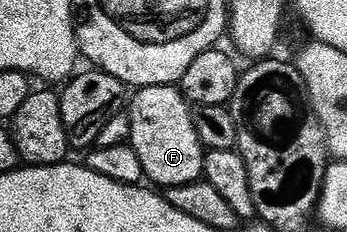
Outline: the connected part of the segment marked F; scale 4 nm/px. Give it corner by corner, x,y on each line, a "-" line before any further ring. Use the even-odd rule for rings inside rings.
164,84
154,88
138,88
127,104
129,117
128,143
143,162
145,180
161,184
162,189
194,184
202,179
206,149
195,134
191,105
176,87

